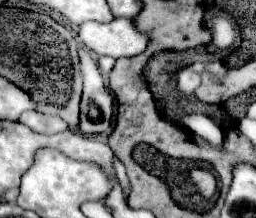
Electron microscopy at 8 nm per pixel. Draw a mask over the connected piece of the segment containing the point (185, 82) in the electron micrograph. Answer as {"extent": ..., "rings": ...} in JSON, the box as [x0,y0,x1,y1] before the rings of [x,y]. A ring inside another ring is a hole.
{"extent":[178,66,200,96],"rings":[[[186,66],[186,68],[182,68],[182,70],[178,72],[178,90],[180,90],[182,94],[192,96],[198,86],[200,86],[200,74],[194,72],[190,66]]]}

